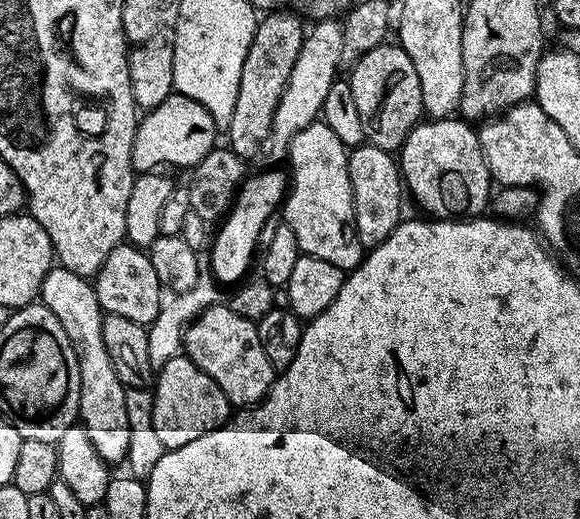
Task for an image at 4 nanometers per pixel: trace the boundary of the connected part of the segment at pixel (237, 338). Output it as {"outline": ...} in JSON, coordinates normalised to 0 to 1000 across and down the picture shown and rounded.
{"outline":[[[372,582],[324,624],[316,644],[314,676],[340,703],[388,759],[400,782],[438,782],[459,763],[474,738],[478,713],[457,690],[441,618],[416,613],[397,590]]]}

